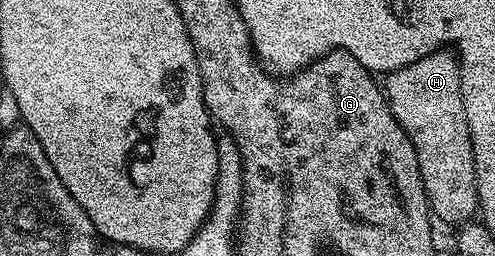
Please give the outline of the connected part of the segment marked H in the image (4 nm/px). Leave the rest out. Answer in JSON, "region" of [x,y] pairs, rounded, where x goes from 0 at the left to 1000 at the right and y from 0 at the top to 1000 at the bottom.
{"region":[[[891,188],[877,207],[848,223],[844,238],[818,246],[812,266],[790,273],[780,289],[782,305],[774,309],[772,344],[778,379],[792,410],[794,438],[802,453],[812,453],[810,488],[838,563],[871,832],[885,859],[889,852],[921,883],[947,863],[964,832],[968,773],[952,531],[941,469],[937,379],[931,359],[929,242],[925,227],[917,227],[913,207],[917,203]]]}

